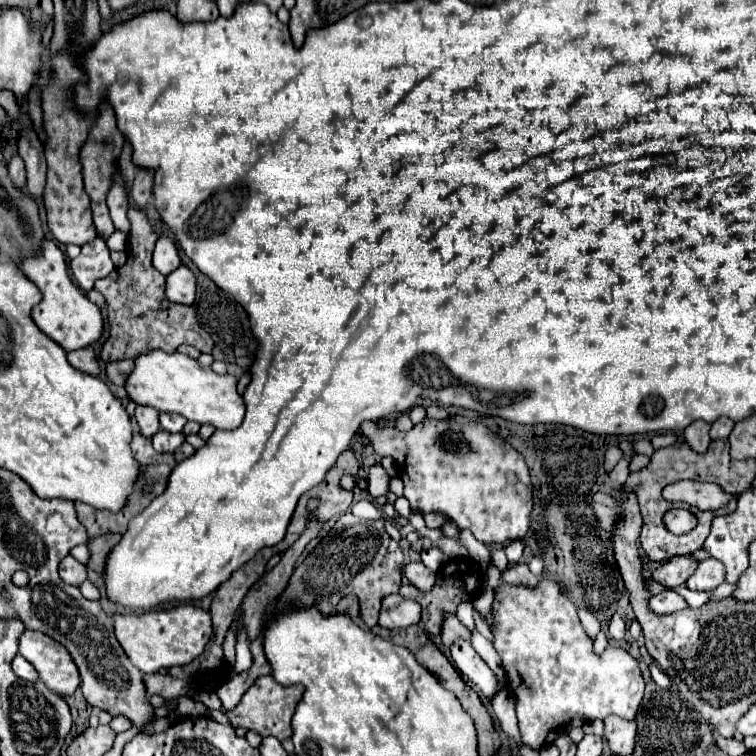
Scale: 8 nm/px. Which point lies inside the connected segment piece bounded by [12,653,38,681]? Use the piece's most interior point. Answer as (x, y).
(22, 668)

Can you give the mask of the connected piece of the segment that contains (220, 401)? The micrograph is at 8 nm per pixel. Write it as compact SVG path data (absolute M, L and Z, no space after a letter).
M152 351L136 357L136 367L130 373L126 381L126 391L132 401L138 405L150 405L162 413L180 413L190 421L196 421L200 425L212 425L214 429L236 429L240 425L240 419L244 417L246 405L242 395L236 391L238 379L234 375L218 375L210 367L202 367L196 359L182 355L182 353L164 353L164 351Z

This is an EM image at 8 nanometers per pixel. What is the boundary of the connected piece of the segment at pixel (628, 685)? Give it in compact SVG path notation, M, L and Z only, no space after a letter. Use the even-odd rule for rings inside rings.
M492 565L486 569L486 581L494 589L496 597L492 603L492 645L502 659L504 671L516 671L522 685L520 689L512 689L516 699L515 711L518 727L522 733L524 745L532 749L542 749L546 743L552 741L554 735L560 731L564 733L566 727L582 727L586 721L604 719L608 715L618 715L622 719L634 721L638 711L642 709L642 695L644 695L644 677L640 673L638 661L624 649L616 645L608 645L604 653L594 651L594 641L586 635L574 603L566 597L560 585L546 581L538 583L538 587L524 587L524 585L510 585L500 579L500 571Z

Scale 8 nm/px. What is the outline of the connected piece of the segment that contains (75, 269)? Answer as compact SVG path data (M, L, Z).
M94 239L82 247L82 253L70 261L70 271L82 291L90 291L98 279L104 279L114 269L110 249L104 239Z

